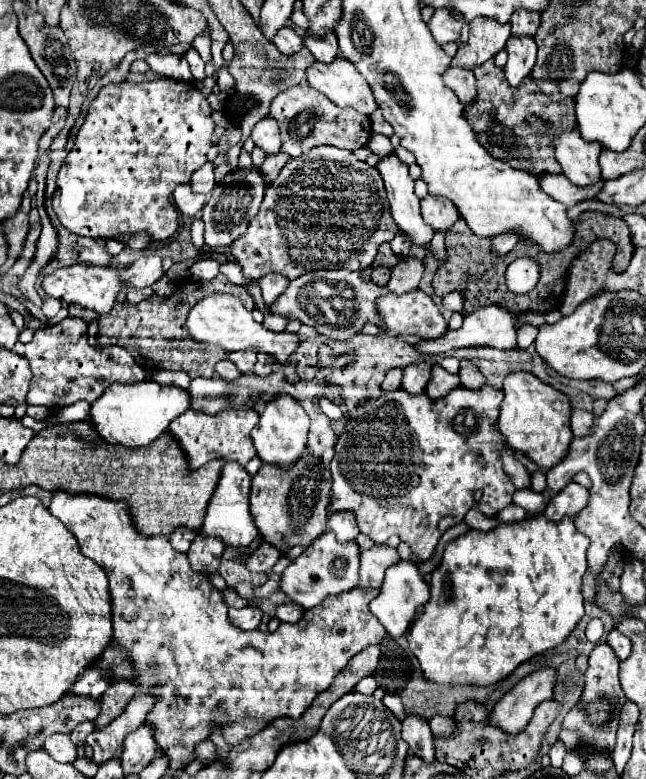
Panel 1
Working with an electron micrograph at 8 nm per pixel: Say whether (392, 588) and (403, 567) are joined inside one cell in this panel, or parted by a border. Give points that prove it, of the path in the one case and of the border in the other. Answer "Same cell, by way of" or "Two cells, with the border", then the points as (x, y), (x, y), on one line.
Same cell, by way of (397, 578)

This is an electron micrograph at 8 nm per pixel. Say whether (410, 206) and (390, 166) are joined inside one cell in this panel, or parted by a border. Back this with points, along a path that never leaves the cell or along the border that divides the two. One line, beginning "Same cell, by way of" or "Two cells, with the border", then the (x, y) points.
Same cell, by way of (400, 187)

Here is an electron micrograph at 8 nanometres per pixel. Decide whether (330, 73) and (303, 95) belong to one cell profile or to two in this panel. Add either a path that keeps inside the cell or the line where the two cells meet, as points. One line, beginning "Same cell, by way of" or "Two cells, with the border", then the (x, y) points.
Two cells, with the border (306, 82), (307, 85), (327, 96), (336, 106), (341, 106), (342, 108), (352, 107), (370, 117)

